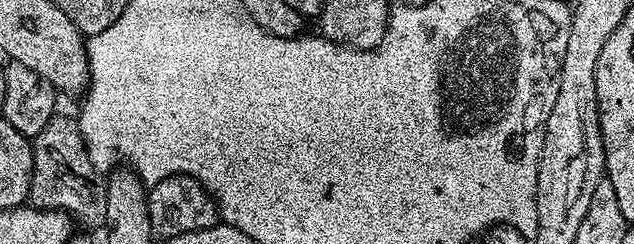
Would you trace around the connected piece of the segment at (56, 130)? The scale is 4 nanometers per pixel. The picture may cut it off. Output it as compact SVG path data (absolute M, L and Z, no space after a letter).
M63 113L56 114L49 125L34 136L33 150L30 202L44 211L65 211L87 227L102 228L107 221L107 184L89 161L78 122L72 116L70 119Z

